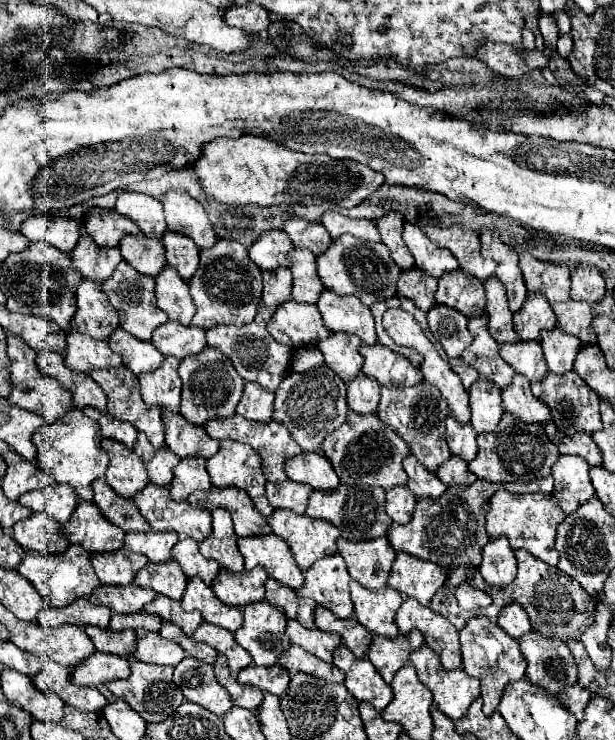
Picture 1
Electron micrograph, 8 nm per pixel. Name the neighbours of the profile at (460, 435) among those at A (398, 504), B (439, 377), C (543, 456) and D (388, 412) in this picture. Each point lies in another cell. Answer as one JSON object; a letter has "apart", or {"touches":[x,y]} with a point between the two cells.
{"A":"apart","B":{"touches":[458,421]},"C":{"touches":[477,449]},"D":{"touches":[444,436]}}

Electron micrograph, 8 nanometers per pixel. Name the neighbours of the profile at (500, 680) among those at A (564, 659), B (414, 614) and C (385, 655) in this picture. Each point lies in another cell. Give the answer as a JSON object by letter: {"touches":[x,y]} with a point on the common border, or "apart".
{"A":{"touches":[524,658]},"B":{"touches":[460,650]},"C":"apart"}

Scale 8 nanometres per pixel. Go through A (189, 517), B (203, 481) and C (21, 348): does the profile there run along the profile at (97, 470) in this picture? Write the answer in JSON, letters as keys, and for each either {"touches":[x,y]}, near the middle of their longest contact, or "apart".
{"A":"apart","B":"apart","C":{"touches":[61,418]}}

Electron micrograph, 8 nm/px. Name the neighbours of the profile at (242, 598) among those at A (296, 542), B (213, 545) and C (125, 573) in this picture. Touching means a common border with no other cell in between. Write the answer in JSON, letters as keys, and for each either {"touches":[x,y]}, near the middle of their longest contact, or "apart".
{"A":"apart","B":{"touches":[231,572]},"C":"apart"}

